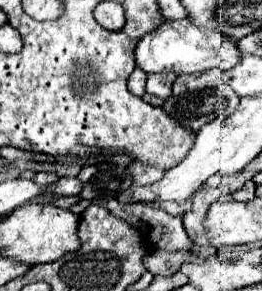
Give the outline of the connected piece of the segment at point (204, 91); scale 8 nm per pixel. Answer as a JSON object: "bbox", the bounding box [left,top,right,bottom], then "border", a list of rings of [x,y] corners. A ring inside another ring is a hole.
{"bbox":[163,69,239,131],"border":[[[209,69],[205,73],[193,73],[193,75],[179,75],[173,85],[173,95],[165,101],[163,109],[169,111],[169,115],[179,121],[181,125],[199,131],[203,125],[211,123],[213,119],[227,117],[237,109],[239,95],[221,79],[221,69]]]}

